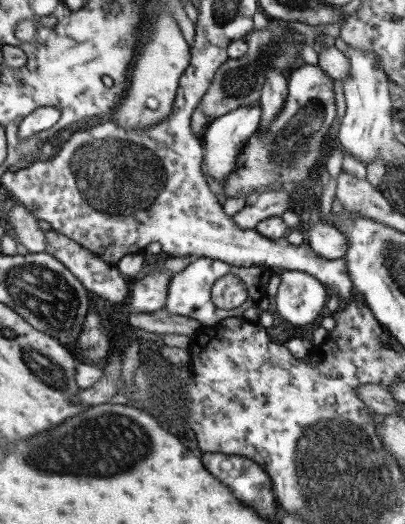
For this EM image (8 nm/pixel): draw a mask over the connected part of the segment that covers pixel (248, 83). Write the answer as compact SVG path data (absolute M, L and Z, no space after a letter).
M270 18L265 30L254 29L248 34L248 51L238 59L227 59L217 70L207 92L200 100L199 106L208 118L217 118L229 114L231 110L256 103L260 100L267 71L273 67L279 69L287 78L295 68L305 62L300 57L304 45L303 36L290 31L285 22Z

